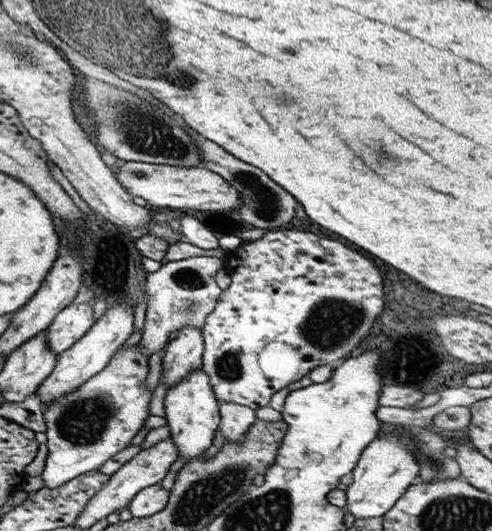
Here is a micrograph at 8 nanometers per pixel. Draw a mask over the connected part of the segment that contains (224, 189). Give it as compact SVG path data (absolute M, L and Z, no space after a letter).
M116 161L116 180L120 186L132 196L145 200L152 209L178 212L182 209L225 212L225 224L238 207L240 196L238 190L232 188L215 172L210 172L204 166L168 166L168 164L146 164L140 162Z

